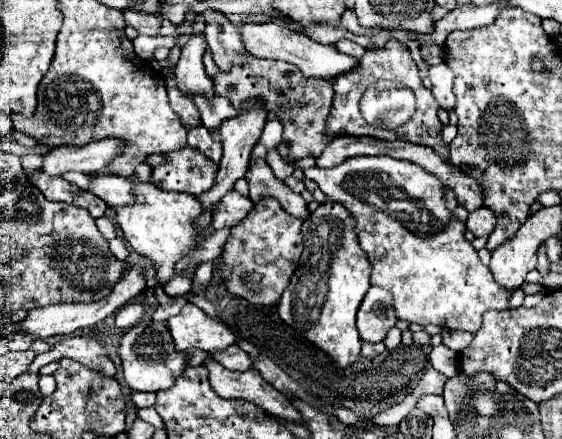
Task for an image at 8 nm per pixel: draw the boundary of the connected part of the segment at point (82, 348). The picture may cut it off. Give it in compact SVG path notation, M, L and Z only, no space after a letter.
M75 335L61 339L47 353L37 355L35 361L29 365L29 369L33 369L33 373L37 373L39 367L43 367L51 361L63 359L63 357L75 359L81 365L91 367L91 369L95 369L103 375L109 375L109 377L115 377L115 371L117 371L113 361L107 355L107 349L97 339L93 339L93 337L75 337Z

